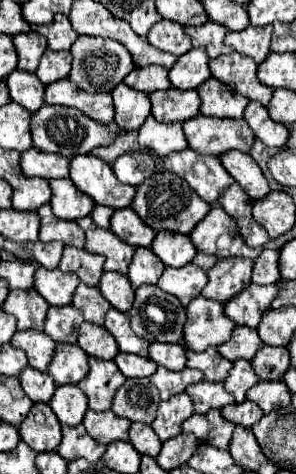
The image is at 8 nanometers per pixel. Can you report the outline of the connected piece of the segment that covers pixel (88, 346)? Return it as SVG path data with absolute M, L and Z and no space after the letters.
M83 323L79 327L77 343L91 357L113 359L119 353L115 337L105 327L99 327L99 325L93 325L93 323Z

